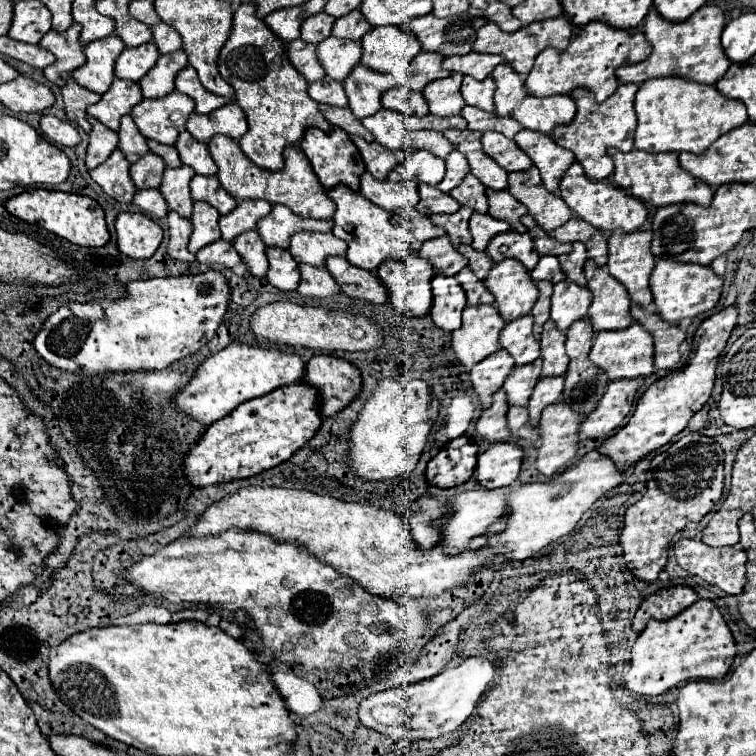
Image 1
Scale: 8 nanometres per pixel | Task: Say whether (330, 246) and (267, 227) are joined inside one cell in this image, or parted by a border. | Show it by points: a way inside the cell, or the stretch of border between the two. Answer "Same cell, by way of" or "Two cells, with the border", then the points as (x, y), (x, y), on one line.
Two cells, with the border (288, 249), (291, 237), (293, 237), (293, 235), (297, 234), (298, 232), (328, 233), (332, 231)

